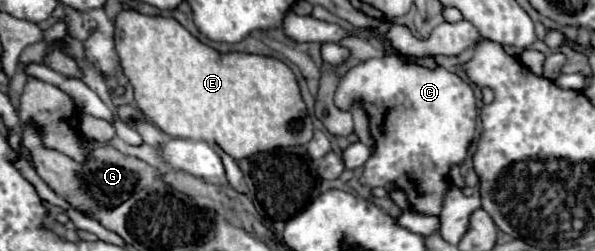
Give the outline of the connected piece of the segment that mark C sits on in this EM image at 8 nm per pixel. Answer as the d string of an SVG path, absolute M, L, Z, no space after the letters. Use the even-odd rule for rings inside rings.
M384 55L380 59L368 59L366 63L352 67L338 83L334 103L348 111L356 101L366 109L370 117L370 131L376 141L376 153L366 161L360 181L370 187L396 183L406 191L416 213L440 215L442 197L448 189L448 167L452 163L460 163L466 157L476 129L476 101L470 83L442 67L426 69L414 63L406 63L396 55ZM384 107L390 107L390 111L384 113Z

